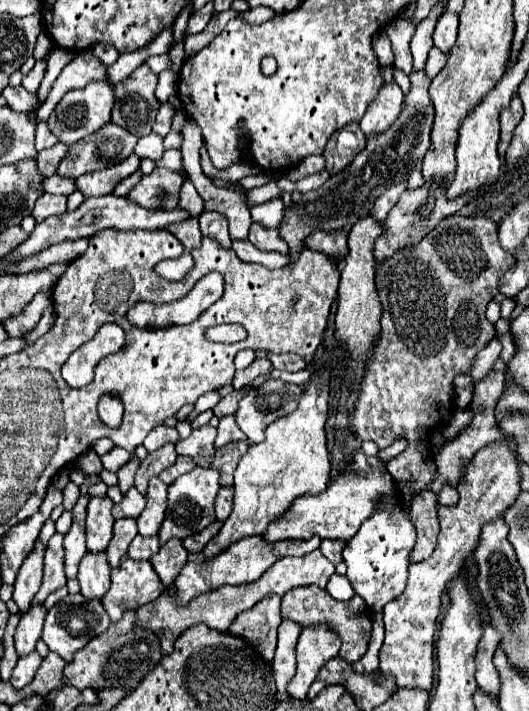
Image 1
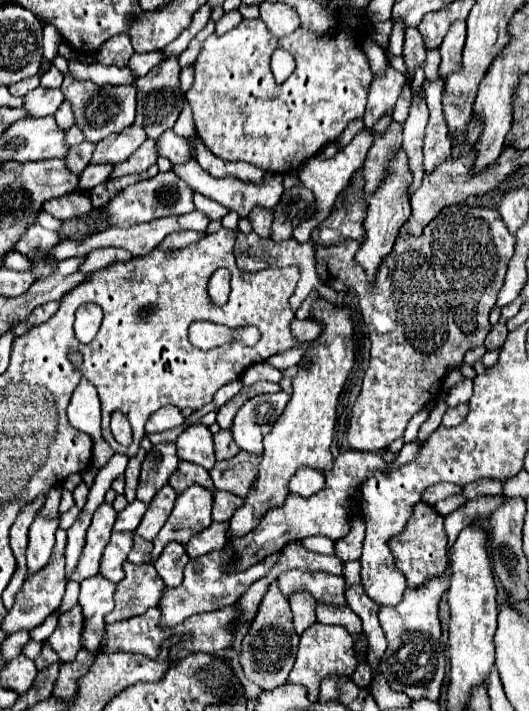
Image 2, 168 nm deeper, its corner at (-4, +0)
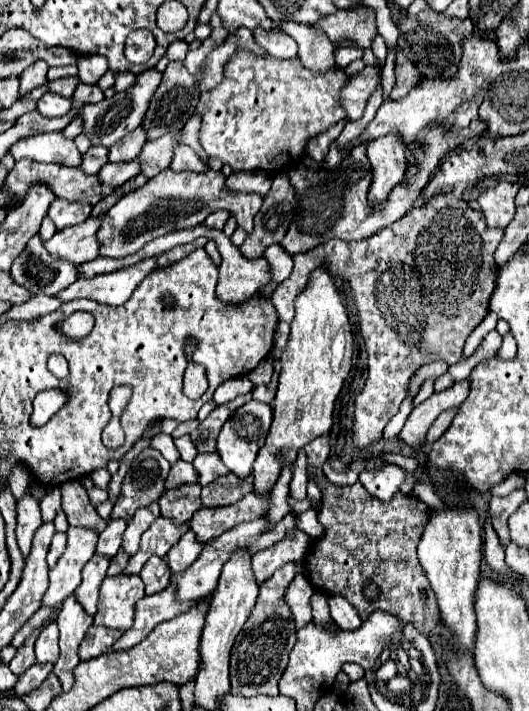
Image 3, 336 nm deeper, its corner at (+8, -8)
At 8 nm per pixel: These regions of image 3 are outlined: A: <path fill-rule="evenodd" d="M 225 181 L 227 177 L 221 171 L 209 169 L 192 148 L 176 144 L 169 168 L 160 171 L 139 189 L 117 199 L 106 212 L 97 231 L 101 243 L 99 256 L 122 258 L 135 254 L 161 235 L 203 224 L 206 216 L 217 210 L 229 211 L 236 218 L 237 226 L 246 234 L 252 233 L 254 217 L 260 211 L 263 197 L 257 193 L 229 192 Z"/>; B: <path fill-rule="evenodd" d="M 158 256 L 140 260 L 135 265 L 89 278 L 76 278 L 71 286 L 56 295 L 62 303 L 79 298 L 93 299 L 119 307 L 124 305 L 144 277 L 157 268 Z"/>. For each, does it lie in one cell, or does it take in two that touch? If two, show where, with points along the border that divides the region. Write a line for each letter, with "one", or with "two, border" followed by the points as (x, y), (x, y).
A: two, border (168, 168), (177, 171), (196, 172), (208, 169)
B: one

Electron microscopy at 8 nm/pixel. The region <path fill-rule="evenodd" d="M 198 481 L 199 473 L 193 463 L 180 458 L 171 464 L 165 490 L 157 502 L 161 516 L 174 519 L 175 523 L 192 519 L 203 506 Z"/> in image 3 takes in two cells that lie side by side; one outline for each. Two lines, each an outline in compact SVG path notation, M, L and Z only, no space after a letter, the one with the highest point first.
M178 459L176 463L171 464L170 471L167 475L165 490L177 487L184 483L198 483L199 473L193 467L193 463Z
M184 483L164 490L157 503L161 516L174 519L175 523L189 521L203 506L201 486L198 483Z

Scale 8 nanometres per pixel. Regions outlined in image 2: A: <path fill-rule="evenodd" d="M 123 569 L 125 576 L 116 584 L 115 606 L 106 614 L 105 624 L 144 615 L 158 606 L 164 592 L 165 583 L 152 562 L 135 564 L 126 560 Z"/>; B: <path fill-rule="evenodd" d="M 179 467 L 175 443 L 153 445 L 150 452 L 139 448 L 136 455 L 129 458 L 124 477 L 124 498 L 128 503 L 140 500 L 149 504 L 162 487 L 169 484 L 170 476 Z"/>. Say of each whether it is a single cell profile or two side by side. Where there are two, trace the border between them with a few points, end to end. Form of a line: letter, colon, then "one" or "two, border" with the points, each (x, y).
A: one
B: two, border (146, 453), (140, 466), (138, 482), (134, 492), (135, 499)

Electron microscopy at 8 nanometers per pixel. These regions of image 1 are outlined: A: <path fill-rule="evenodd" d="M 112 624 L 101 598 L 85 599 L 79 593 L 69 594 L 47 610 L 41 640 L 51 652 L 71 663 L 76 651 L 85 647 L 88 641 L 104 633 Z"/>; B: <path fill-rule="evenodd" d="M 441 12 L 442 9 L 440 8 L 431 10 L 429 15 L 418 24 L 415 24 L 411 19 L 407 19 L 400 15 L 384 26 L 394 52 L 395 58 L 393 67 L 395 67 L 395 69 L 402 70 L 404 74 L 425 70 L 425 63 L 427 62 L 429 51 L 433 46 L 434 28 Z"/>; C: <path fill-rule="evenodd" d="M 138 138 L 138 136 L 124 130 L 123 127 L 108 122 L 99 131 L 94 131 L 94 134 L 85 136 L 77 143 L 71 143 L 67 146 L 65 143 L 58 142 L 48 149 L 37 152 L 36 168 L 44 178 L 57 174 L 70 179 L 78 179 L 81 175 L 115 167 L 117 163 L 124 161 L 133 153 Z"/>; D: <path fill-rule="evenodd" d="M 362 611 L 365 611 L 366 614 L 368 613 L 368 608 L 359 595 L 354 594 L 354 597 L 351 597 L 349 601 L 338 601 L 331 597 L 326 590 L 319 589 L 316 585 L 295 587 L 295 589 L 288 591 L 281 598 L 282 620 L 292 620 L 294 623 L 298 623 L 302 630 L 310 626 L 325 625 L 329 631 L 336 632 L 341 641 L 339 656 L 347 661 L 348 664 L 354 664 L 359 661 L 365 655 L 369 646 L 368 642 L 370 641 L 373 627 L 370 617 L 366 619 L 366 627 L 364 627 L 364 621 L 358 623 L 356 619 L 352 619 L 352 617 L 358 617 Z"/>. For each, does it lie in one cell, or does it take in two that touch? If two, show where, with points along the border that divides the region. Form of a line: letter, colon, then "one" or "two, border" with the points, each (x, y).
A: one
B: two, border (417, 24), (409, 41), (413, 71)
C: two, border (68, 146), (66, 154), (55, 168), (56, 173)
D: one

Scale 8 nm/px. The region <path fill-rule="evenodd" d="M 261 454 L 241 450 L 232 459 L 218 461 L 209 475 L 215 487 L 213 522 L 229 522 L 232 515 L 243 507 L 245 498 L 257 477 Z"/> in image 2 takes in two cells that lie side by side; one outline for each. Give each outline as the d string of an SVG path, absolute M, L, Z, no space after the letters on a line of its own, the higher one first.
M241 450L232 459L218 461L209 475L217 491L246 498L257 477L261 454Z
M215 490L211 514L213 522L229 522L237 509L243 507L244 502L245 498L238 495Z

